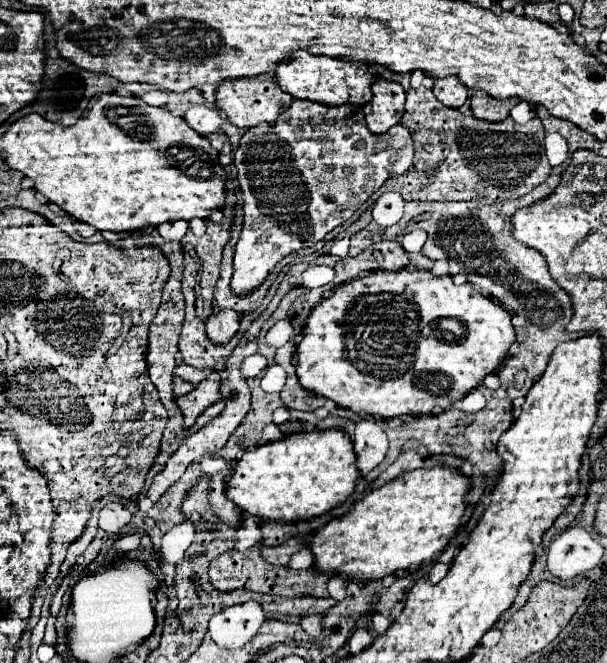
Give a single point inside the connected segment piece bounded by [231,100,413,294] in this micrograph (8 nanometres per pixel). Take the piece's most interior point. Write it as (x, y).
(297, 176)

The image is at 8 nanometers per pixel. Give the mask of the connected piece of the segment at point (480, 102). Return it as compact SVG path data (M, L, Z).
M477 90L471 96L471 112L475 118L485 120L485 122L503 122L517 102L519 102L517 98L497 100L497 98L491 98L487 94L481 94L481 90Z

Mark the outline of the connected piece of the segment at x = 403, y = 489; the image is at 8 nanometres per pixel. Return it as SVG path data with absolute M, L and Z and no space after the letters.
M433 466L411 470L405 476L369 492L361 502L353 506L343 518L333 518L325 528L317 530L311 538L311 552L315 556L315 566L321 572L347 574L351 580L369 582L381 580L383 576L395 574L395 570L407 570L409 566L421 566L425 560L441 554L449 540L457 534L461 518L467 510L465 496L471 490L471 482L461 470L451 466Z

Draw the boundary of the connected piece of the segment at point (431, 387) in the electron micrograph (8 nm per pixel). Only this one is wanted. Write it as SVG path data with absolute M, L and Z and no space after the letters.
M399 270L399 272L371 272L365 278L359 278L355 282L347 282L343 286L337 286L333 290L331 298L323 298L319 306L313 308L313 312L307 318L307 324L303 328L303 338L297 346L297 356L299 356L299 364L297 364L297 376L303 388L325 396L329 400L333 400L335 404L339 404L341 408L349 408L357 414L369 414L369 416L379 416L379 418L395 418L395 416L403 416L403 414L413 414L413 416L425 416L431 414L435 406L439 406L441 410L449 410L453 402L461 400L465 394L469 394L471 390L475 390L483 378L491 372L495 372L505 358L509 356L509 348L515 342L515 328L511 324L511 314L497 302L493 302L491 298L485 298L475 286L471 284L453 284L451 276L433 276L427 270Z

